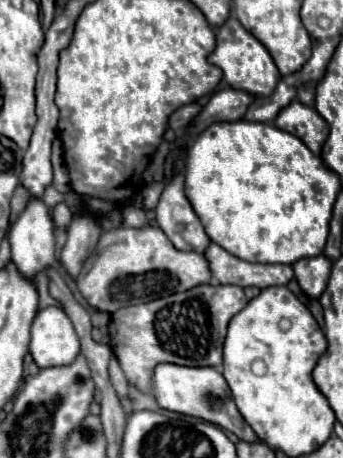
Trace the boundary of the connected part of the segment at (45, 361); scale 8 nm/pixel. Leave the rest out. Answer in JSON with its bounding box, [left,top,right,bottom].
[29,307,79,367]

